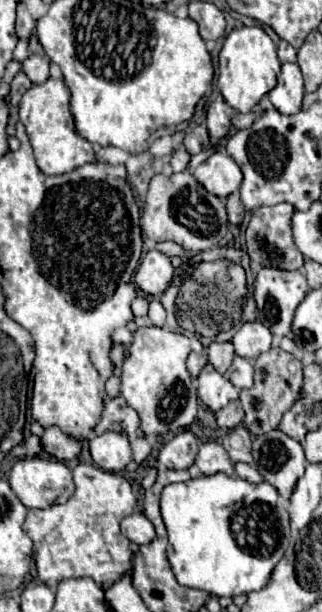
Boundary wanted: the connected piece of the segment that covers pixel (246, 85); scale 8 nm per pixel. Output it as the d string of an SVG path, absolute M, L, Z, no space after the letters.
M243 26L243 28L235 28L221 52L219 52L219 90L225 98L225 102L235 108L237 112L249 112L255 104L259 104L259 100L275 88L277 84L277 76L281 70L281 60L277 58L277 46L273 44L273 40L263 32L263 28L259 26Z

